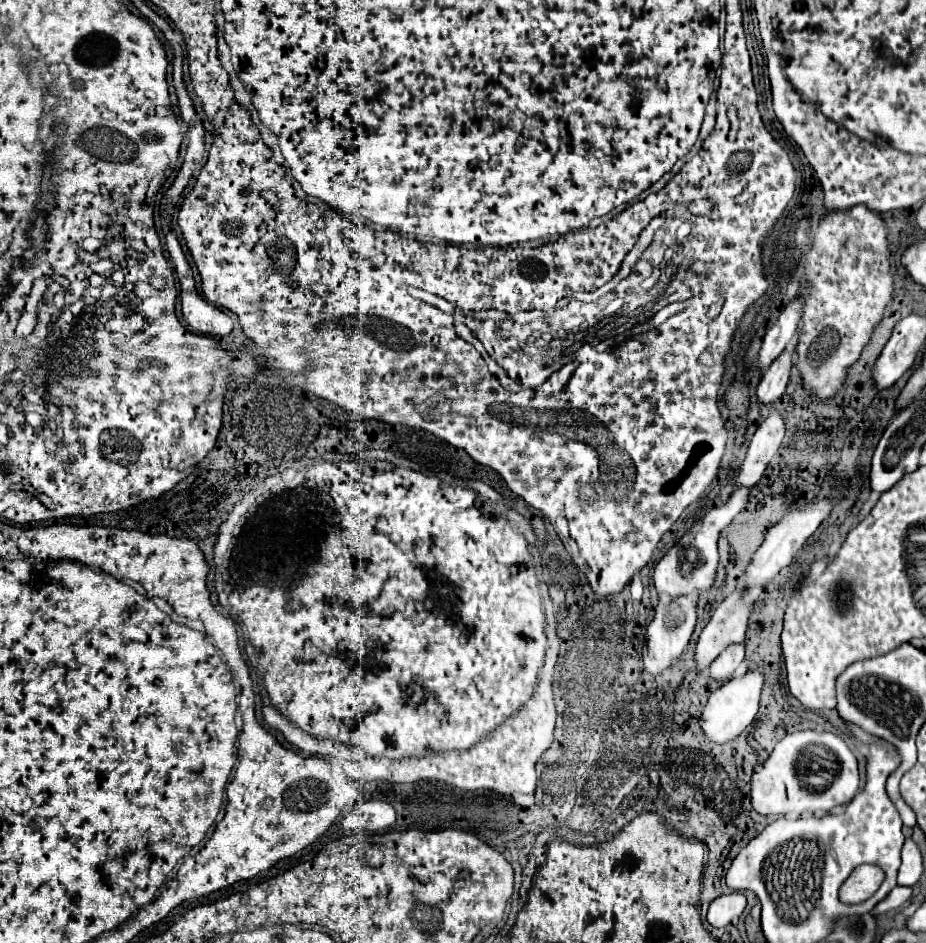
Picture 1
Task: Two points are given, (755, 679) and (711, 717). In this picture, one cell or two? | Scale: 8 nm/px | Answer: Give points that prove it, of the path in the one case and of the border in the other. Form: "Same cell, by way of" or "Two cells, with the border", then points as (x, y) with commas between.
Same cell, by way of (735, 704)

